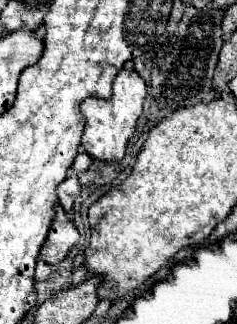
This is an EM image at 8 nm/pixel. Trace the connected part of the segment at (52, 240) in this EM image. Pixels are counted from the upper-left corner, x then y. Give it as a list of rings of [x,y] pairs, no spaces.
[[[58,204],[54,206],[54,220],[50,224],[50,230],[48,230],[48,236],[46,236],[46,242],[40,250],[40,260],[48,262],[48,264],[58,264],[60,260],[66,258],[66,254],[70,252],[70,248],[78,242],[80,234],[78,230],[74,228],[74,224],[68,220],[64,208],[60,208]]]

